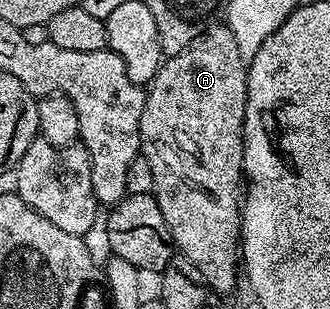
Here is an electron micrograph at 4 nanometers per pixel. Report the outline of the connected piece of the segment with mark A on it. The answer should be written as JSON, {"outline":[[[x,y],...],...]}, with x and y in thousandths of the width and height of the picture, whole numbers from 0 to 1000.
{"outline":[[[682,74],[639,78],[606,117],[582,126],[558,165],[545,165],[530,184],[503,184],[479,236],[467,246],[442,288],[442,330],[436,359],[424,372],[424,495],[461,528],[461,566],[467,570],[467,638],[479,647],[485,686],[497,693],[497,722],[509,722],[509,748],[527,777],[530,809],[552,819],[561,841],[585,864],[612,900],[627,939],[648,948],[697,948],[727,909],[727,744],[733,735],[733,693],[727,686],[727,615],[739,599],[733,553],[733,414],[745,395],[745,227],[752,204],[727,178],[727,152],[715,152],[715,113],[703,113],[697,91]]]}

